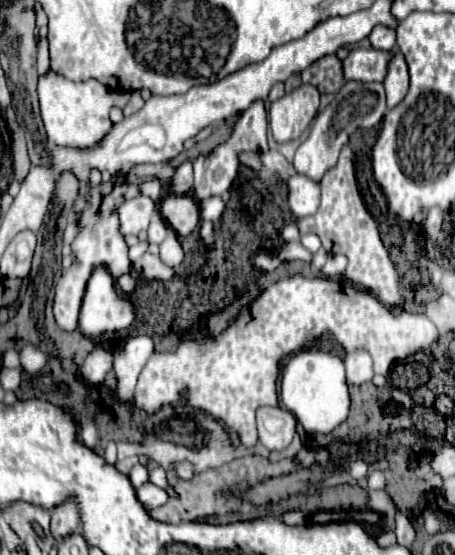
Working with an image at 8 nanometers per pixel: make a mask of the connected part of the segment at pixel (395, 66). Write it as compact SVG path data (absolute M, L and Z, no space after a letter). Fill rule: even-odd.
M396 49L392 53L388 73L384 79L384 89L386 89L388 107L398 105L408 93L408 65L406 65L406 59L402 57L400 49Z

